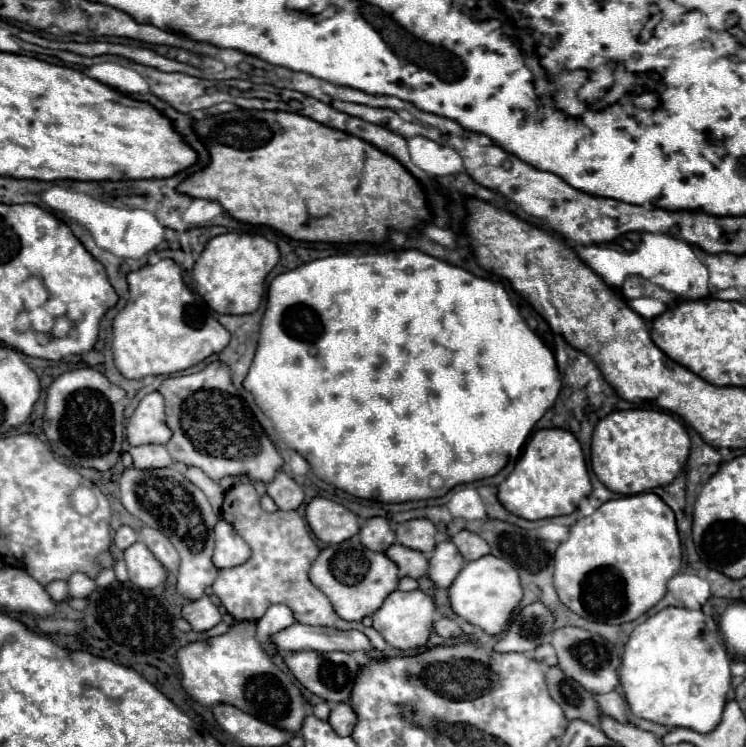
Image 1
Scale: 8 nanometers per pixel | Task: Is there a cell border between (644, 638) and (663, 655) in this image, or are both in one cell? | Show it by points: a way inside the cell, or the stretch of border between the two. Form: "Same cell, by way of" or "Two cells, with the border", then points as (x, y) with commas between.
Same cell, by way of (651, 650)

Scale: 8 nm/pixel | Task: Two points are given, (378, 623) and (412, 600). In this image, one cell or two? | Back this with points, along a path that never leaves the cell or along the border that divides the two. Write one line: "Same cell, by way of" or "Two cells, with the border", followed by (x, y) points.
Same cell, by way of (395, 612)

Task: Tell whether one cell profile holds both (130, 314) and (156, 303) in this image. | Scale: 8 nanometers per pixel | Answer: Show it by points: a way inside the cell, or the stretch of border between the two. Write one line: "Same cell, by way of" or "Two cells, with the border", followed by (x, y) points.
Same cell, by way of (141, 304)

